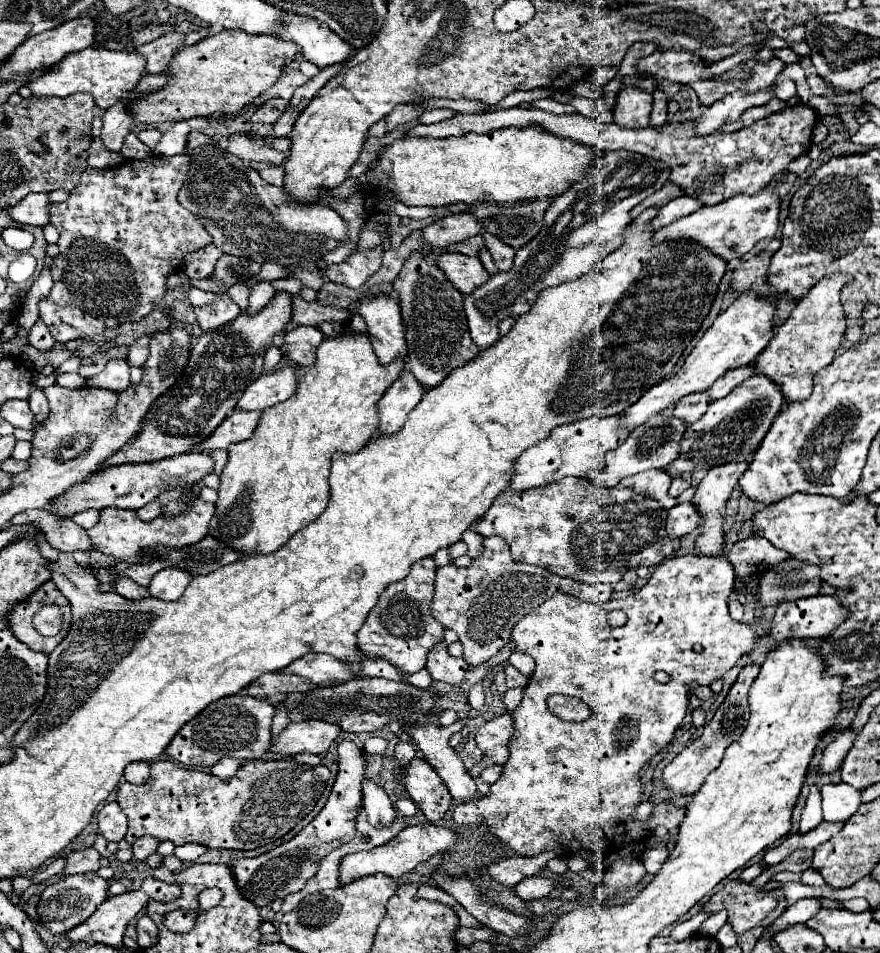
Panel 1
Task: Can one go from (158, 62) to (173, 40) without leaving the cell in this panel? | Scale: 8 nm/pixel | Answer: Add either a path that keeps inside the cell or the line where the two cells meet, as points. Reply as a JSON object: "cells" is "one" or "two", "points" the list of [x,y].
{"cells":"one","points":[[163,43]]}

